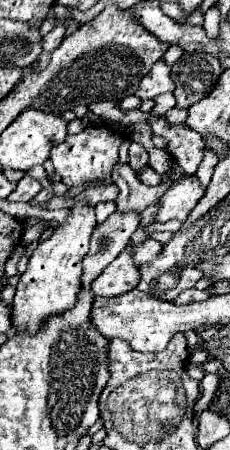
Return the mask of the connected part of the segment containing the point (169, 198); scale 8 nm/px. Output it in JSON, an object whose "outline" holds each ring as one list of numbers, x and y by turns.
{"outline":[[184,177,176,185,172,185,158,201,158,213,156,223,166,223,170,219,184,221,188,217,190,209,196,205,196,201,204,195,204,189,200,187,196,177]]}

